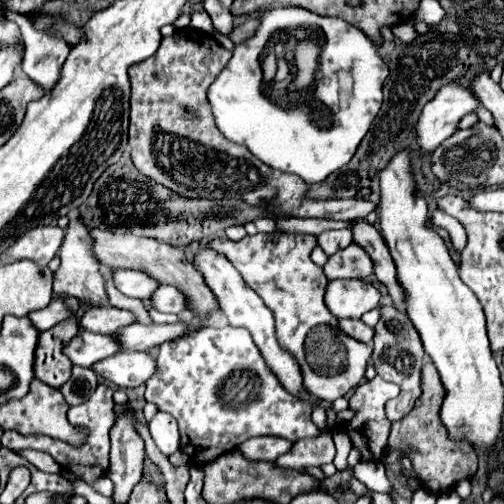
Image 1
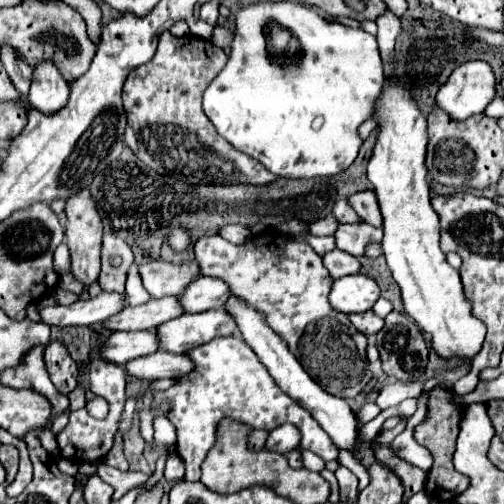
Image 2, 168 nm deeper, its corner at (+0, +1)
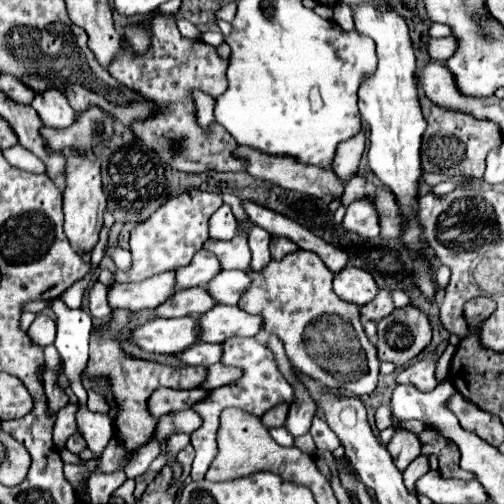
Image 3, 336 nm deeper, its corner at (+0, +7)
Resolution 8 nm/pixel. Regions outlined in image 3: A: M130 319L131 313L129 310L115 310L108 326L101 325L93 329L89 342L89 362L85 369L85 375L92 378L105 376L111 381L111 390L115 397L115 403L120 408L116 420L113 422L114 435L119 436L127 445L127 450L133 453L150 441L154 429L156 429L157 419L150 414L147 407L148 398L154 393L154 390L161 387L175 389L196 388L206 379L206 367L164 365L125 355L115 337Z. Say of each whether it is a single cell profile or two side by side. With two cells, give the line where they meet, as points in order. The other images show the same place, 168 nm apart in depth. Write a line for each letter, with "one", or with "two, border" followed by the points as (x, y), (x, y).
A: one

